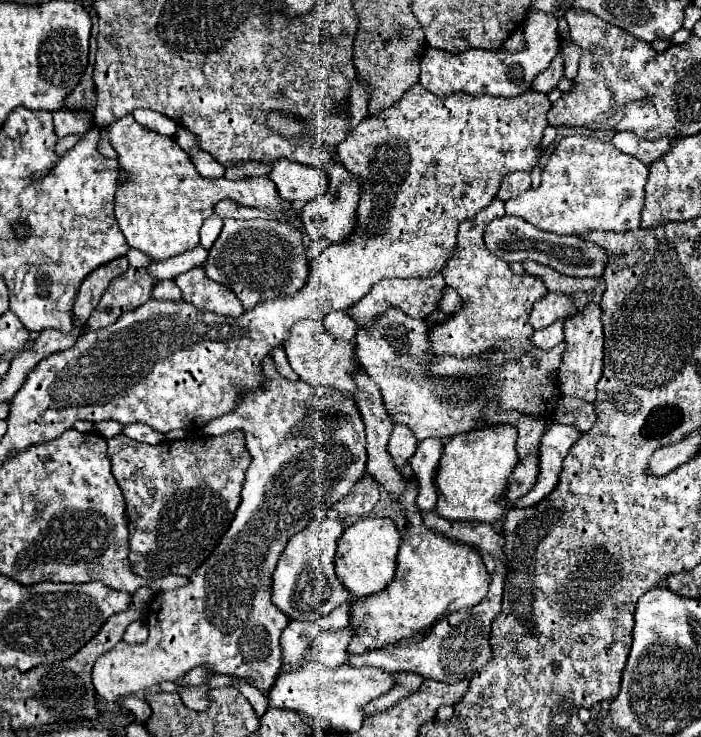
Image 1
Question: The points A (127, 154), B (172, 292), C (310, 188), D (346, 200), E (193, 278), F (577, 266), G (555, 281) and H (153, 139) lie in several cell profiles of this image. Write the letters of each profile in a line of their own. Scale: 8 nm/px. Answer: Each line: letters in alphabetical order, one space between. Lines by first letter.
A H
B
C
D
E
F
G

